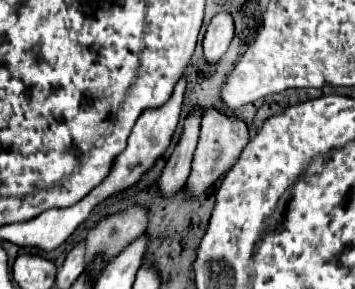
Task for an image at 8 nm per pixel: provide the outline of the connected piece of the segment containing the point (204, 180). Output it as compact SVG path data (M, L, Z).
M206 110L202 116L202 128L200 128L200 138L198 138L198 148L194 152L192 160L192 172L186 182L186 190L192 198L198 198L204 194L224 172L228 172L234 164L234 160L240 156L244 146L248 144L248 128L242 120L228 116L218 110Z

